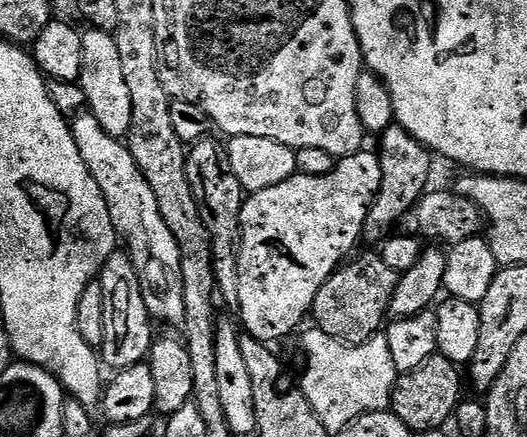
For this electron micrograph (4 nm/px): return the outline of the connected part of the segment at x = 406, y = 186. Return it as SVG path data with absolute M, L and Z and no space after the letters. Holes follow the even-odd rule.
M392 125L378 136L377 154L381 161L381 189L373 201L363 226L363 239L366 242L382 244L385 236L392 230L394 223L408 218L411 210L419 204L419 198L428 190L430 163L432 152L398 125ZM388 230L388 231L387 231ZM387 231L387 232L386 232Z

